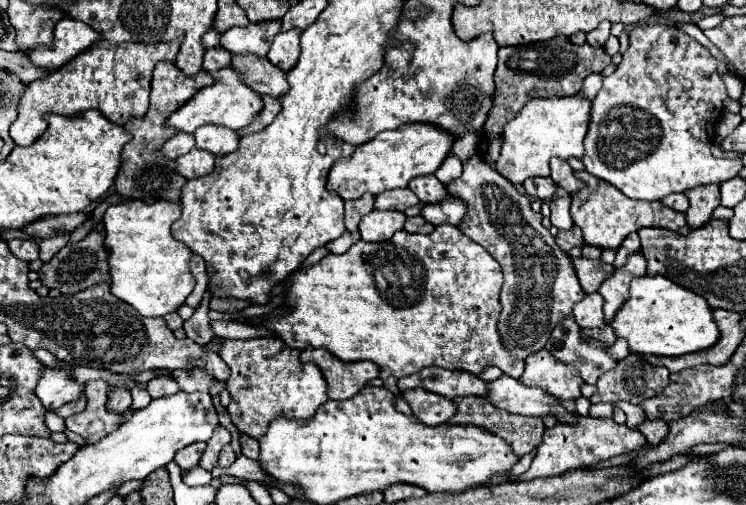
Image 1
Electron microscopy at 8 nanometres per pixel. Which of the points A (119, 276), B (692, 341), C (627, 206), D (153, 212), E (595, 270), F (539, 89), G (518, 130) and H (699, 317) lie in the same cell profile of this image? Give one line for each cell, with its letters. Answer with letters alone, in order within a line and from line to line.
A D
B H
C
E
F
G

